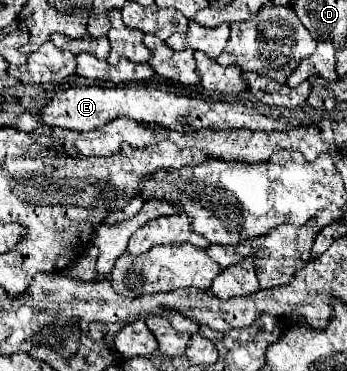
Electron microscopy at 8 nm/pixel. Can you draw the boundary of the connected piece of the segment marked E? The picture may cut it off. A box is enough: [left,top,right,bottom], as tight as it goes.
[42,86,260,132]

